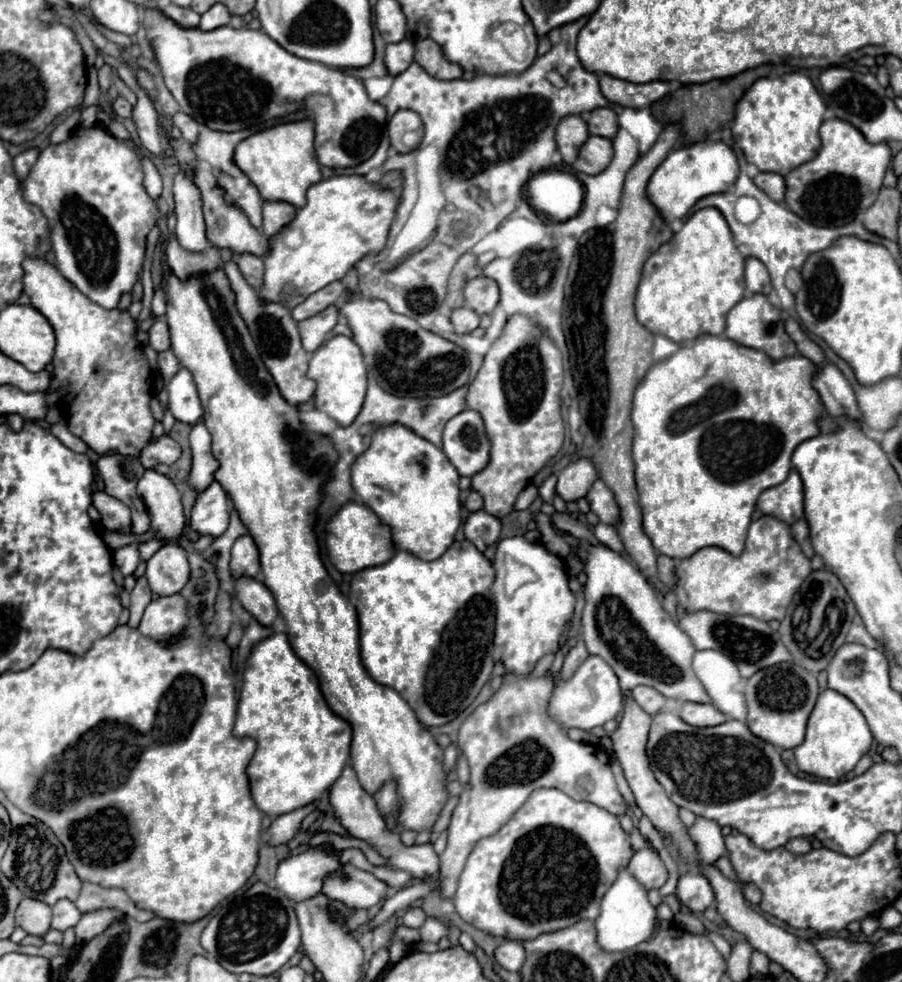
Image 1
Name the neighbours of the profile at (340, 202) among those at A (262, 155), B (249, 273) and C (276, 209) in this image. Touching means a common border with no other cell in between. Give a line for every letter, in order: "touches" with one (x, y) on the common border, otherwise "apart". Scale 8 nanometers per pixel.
A: touches (306, 192)
B: touches (263, 273)
C: touches (284, 225)

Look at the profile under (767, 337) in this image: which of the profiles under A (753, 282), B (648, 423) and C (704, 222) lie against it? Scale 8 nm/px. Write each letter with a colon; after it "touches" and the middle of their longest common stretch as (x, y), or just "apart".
A: touches (759, 292)
B: touches (758, 349)
C: touches (729, 311)

